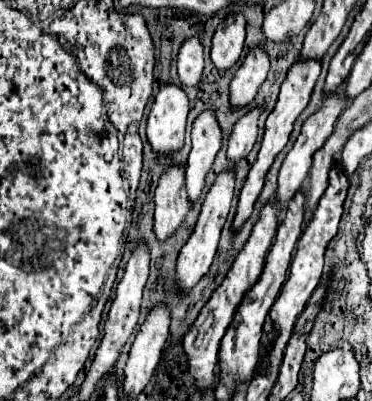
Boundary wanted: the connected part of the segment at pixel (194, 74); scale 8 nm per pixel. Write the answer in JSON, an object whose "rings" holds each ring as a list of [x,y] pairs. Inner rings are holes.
{"rings":[[[189,38],[183,42],[177,56],[179,78],[183,86],[197,86],[203,76],[203,46],[199,38]]]}

